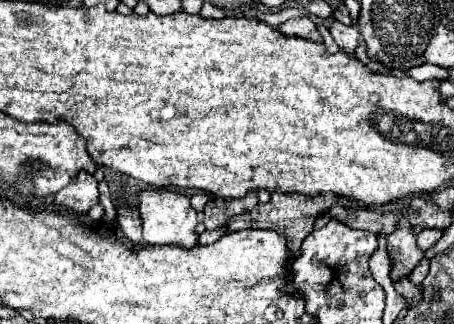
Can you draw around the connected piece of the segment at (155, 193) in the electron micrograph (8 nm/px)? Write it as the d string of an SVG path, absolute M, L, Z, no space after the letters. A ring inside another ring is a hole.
M144 190L138 196L138 208L144 222L144 244L162 246L162 244L178 244L192 248L198 244L198 216L190 206L190 198L172 190Z

